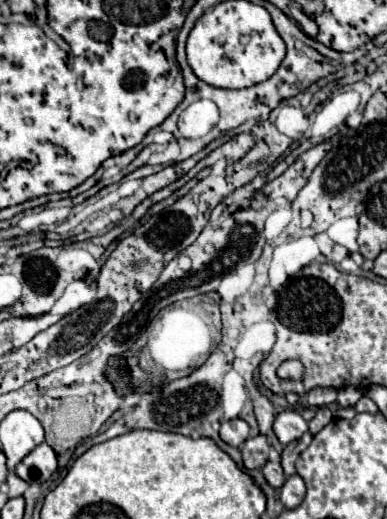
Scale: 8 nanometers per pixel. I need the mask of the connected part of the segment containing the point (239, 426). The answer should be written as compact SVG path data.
M232 419L232 421L222 421L222 427L220 427L220 439L228 445L234 445L234 447L240 447L246 439L248 439L248 433L250 433L250 427L246 421L242 419Z

